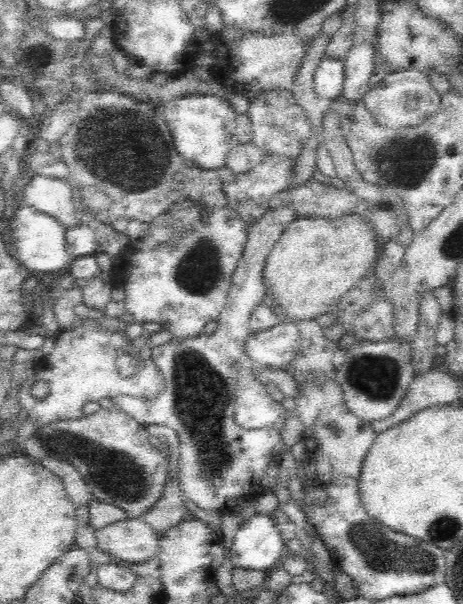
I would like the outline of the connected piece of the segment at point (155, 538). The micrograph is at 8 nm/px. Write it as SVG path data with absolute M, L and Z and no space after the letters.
M127 518L107 525L103 529L96 529L95 535L101 553L104 552L111 555L115 561L145 563L145 561L155 557L157 551L159 551L160 534L140 518Z

